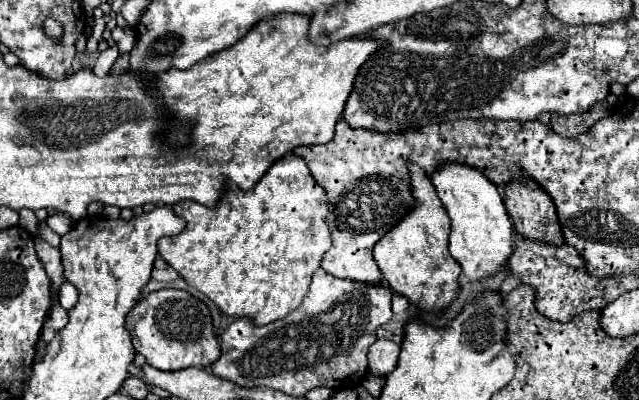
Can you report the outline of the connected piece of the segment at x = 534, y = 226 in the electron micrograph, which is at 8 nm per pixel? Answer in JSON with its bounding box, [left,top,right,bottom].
[505,180,565,246]

